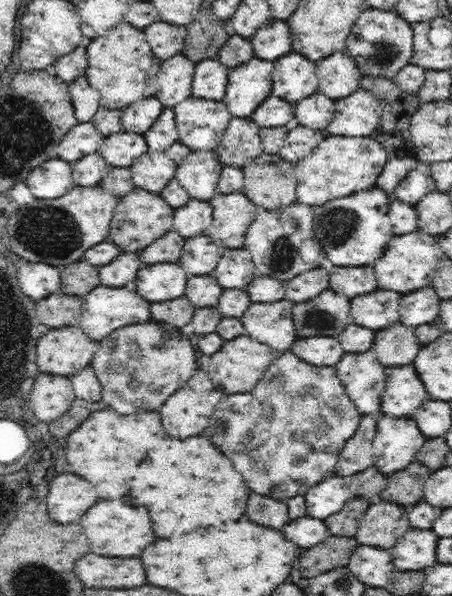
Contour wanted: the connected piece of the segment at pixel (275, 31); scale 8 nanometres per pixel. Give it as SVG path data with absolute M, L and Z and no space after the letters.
M272 18L268 24L262 25L254 32L251 43L258 59L272 62L278 60L292 52L288 23L282 19Z

